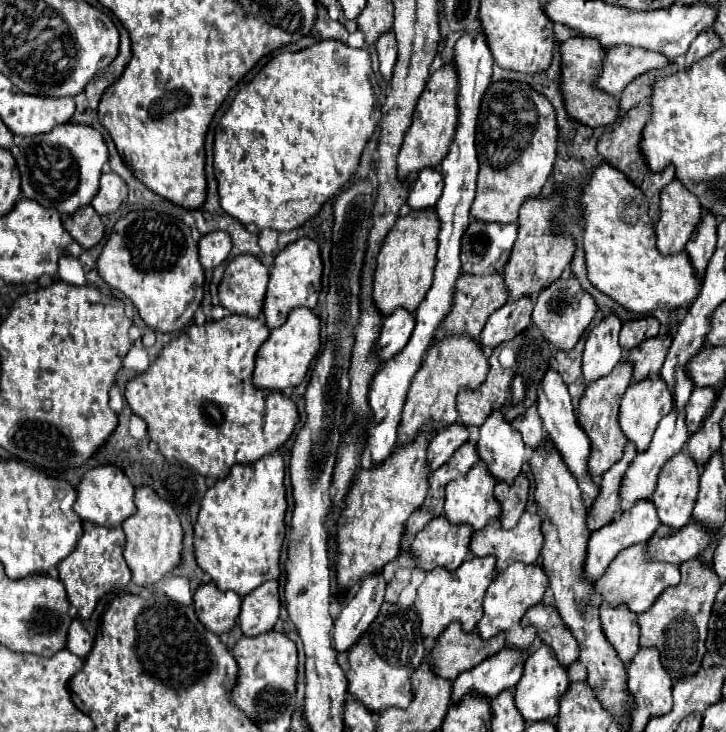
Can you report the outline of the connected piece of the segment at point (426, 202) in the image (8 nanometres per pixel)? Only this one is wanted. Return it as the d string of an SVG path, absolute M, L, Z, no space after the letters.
M439 167L435 169L423 169L417 175L417 181L409 193L407 203L413 209L429 209L435 207L435 203L441 197L441 189L443 189L443 181L441 181L441 171Z

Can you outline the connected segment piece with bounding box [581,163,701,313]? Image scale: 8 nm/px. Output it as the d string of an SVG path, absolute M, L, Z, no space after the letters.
M603 163L587 181L581 201L587 225L583 245L589 281L631 313L689 309L701 291L701 279L695 277L697 273L685 251L663 257L657 249L645 193L625 173Z

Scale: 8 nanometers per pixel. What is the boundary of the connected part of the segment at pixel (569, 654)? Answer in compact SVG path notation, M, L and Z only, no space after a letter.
M537 603L533 605L521 619L521 625L535 625L539 637L545 645L549 645L561 665L569 665L579 657L579 645L569 627L561 621L561 615L553 605Z

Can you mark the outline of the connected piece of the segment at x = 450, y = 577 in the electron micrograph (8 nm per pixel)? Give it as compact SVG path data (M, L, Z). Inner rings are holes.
M469 557L453 573L449 573L447 569L429 571L425 581L417 589L417 599L413 603L417 615L421 617L421 633L425 637L439 637L453 621L459 621L463 625L463 631L473 631L483 613L483 597L495 575L495 557Z

